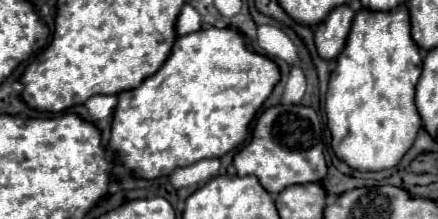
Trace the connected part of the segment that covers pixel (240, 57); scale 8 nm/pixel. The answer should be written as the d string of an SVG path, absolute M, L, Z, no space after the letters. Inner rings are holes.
M209 27L189 33L175 41L171 55L155 75L147 77L139 87L117 95L109 147L137 179L165 177L177 167L187 167L201 159L217 159L245 141L251 119L277 81L279 67L269 57L249 51L239 31Z

